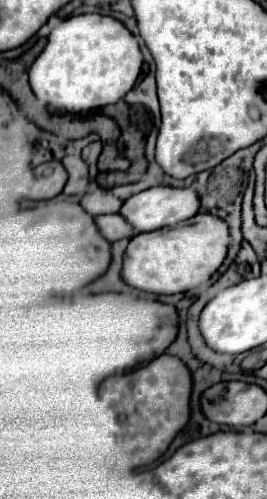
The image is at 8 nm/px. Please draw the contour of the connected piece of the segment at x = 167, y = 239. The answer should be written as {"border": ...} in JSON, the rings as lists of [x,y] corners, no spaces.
{"border":[[[187,221],[173,227],[163,227],[157,231],[141,233],[131,239],[125,259],[123,259],[123,279],[141,291],[173,295],[191,291],[205,281],[223,265],[229,251],[229,225],[219,221]]]}

